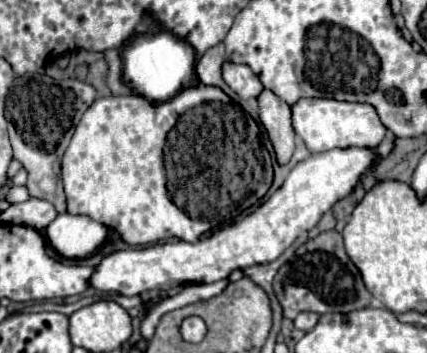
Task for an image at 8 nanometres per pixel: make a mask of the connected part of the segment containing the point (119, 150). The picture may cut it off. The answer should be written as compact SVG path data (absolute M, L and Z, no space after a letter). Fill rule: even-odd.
M189 88L189 90L181 92L179 96L175 96L173 100L167 100L167 102L149 102L147 98L137 96L137 94L97 98L97 100L85 110L81 122L79 122L77 128L75 128L75 134L73 134L73 138L71 138L71 144L69 144L69 148L65 150L65 156L63 156L63 188L65 194L67 194L67 212L69 212L69 214L85 214L85 216L89 216L89 218L93 218L93 220L105 224L107 228L117 230L117 232L121 234L121 238L123 238L129 246L145 246L145 244L153 244L153 242L167 240L167 238L179 238L179 240L187 240L187 242L197 242L201 234L205 234L207 231L209 232L213 226L211 226L209 222L189 218L183 210L179 210L179 208L171 202L171 198L169 198L169 194L167 194L167 186L165 186L167 180L165 180L165 166L163 166L163 146L165 146L165 140L167 140L167 132L175 126L175 122L177 122L177 118L179 118L181 112L185 112L185 110L189 110L189 108L193 108L195 104L199 104L197 98L187 100L187 98L191 98L189 94L195 94L195 92L197 92L195 88Z

